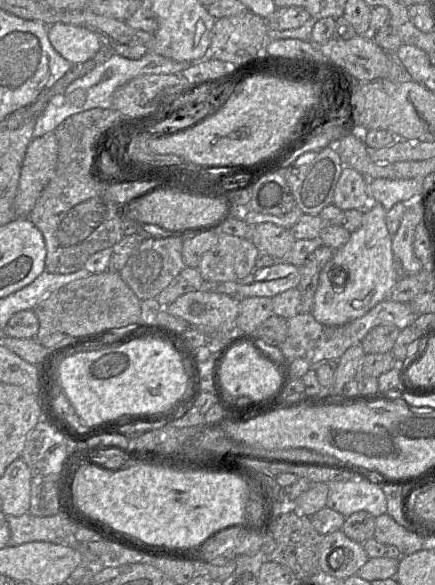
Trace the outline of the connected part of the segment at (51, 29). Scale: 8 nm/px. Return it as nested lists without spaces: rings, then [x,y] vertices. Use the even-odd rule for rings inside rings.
[[[60,22],[48,26],[48,37],[55,51],[73,65],[92,59],[102,47],[98,34]]]

